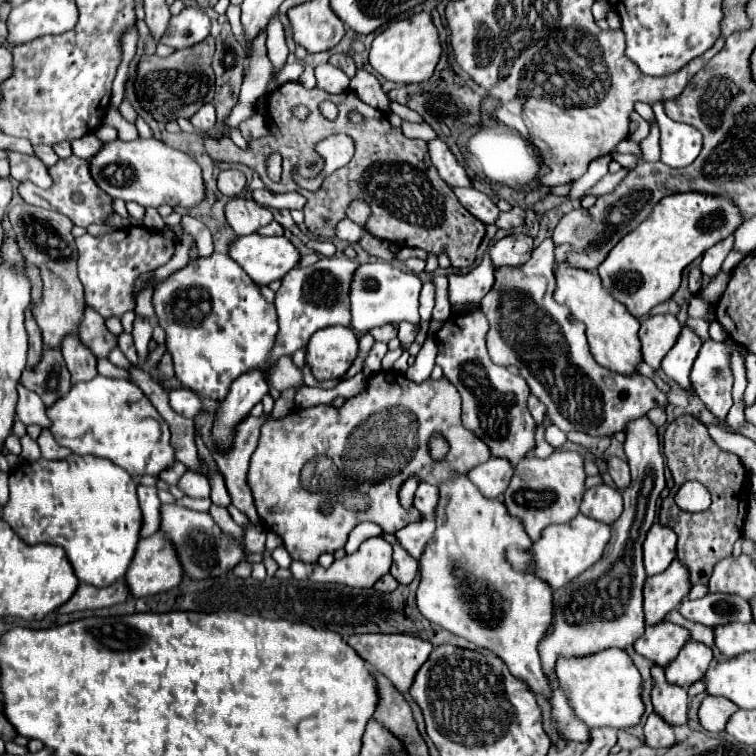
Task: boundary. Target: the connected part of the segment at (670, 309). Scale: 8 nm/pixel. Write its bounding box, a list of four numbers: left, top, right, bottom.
[648,299,680,315]

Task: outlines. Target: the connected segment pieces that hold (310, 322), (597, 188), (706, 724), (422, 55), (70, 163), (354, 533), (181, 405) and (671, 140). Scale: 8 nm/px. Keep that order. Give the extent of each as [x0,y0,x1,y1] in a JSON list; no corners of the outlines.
[[270,257,358,367],[588,169,628,195],[700,695,738,733],[368,11,442,83],[18,155,112,227],[344,523,382,553],[170,389,202,417],[652,103,702,167]]

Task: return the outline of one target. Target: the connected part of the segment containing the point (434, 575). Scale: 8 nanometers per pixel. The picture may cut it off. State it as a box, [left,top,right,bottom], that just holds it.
[416,475,552,697]

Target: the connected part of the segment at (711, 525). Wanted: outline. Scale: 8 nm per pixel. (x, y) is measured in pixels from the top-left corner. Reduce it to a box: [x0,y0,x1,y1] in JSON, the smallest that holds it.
[660,415,752,585]

